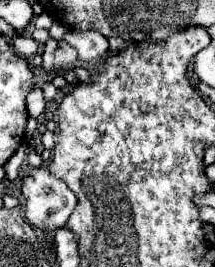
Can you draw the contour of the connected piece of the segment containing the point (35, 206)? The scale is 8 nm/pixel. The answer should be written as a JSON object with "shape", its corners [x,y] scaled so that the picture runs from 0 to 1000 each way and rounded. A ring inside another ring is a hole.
{"shape":[[[153,633],[98,700],[98,730],[116,745],[116,813],[144,843],[191,865],[265,865],[274,850],[312,850],[312,820],[358,775],[349,723],[321,700],[256,670],[228,633]]]}

